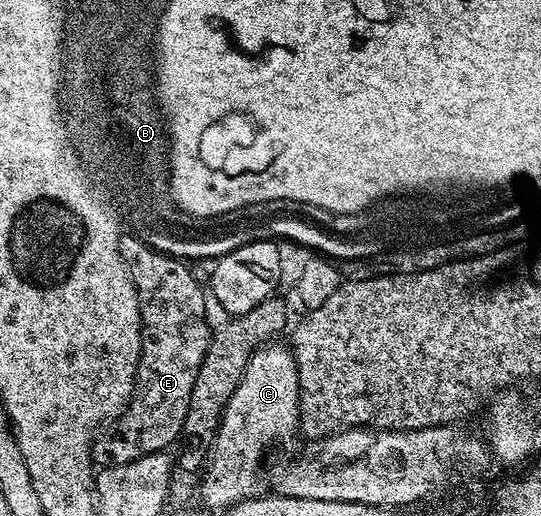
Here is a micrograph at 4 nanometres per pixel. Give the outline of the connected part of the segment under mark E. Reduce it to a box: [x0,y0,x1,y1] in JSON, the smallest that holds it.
[93,234,211,466]

